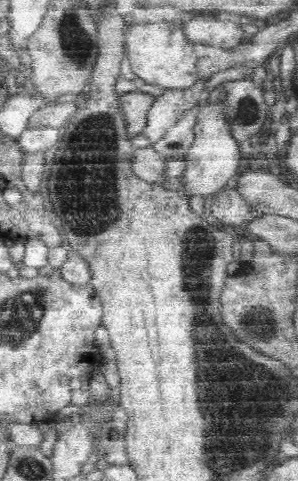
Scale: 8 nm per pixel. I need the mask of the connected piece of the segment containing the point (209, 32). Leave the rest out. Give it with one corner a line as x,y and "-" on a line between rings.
193,17
181,27
187,43
229,50
239,45
244,31
231,17

